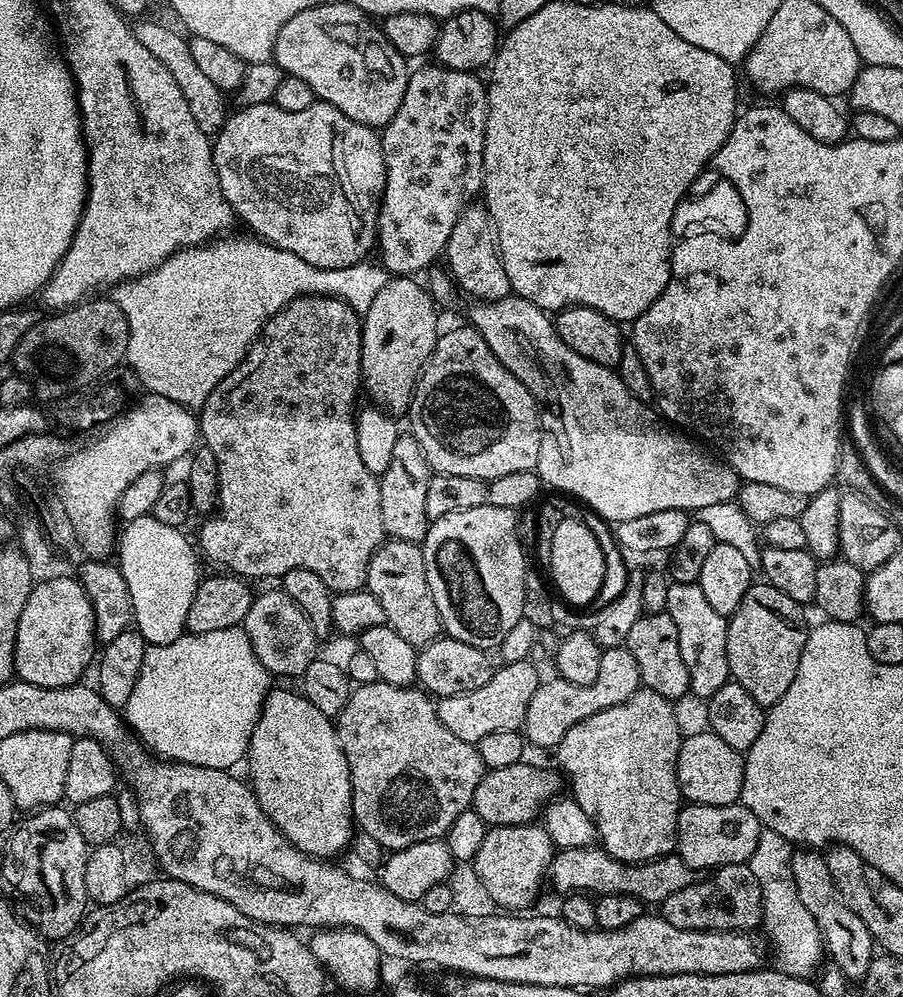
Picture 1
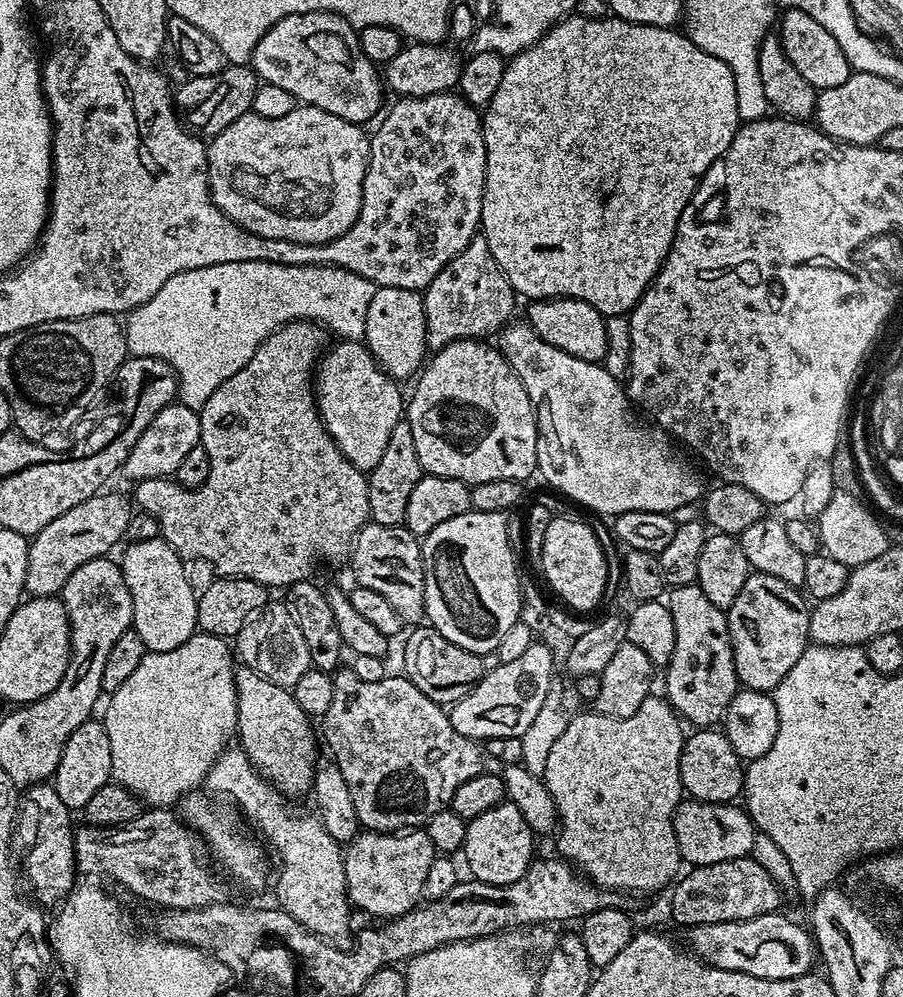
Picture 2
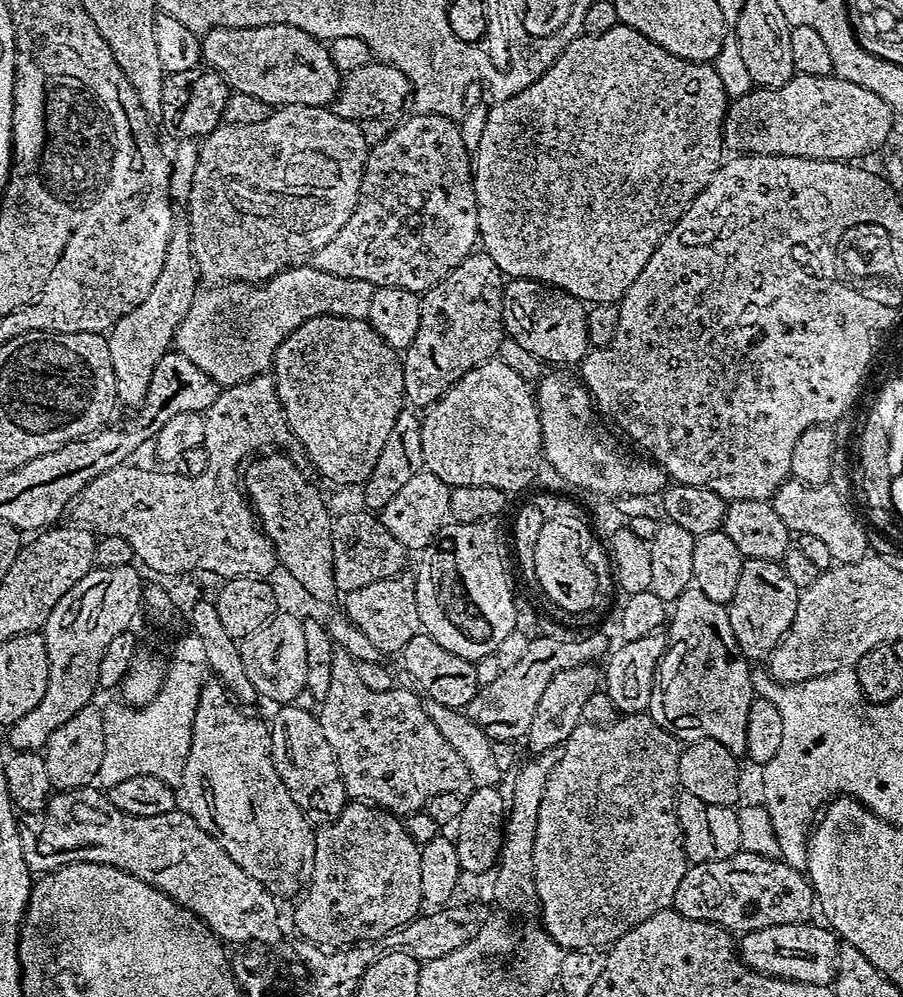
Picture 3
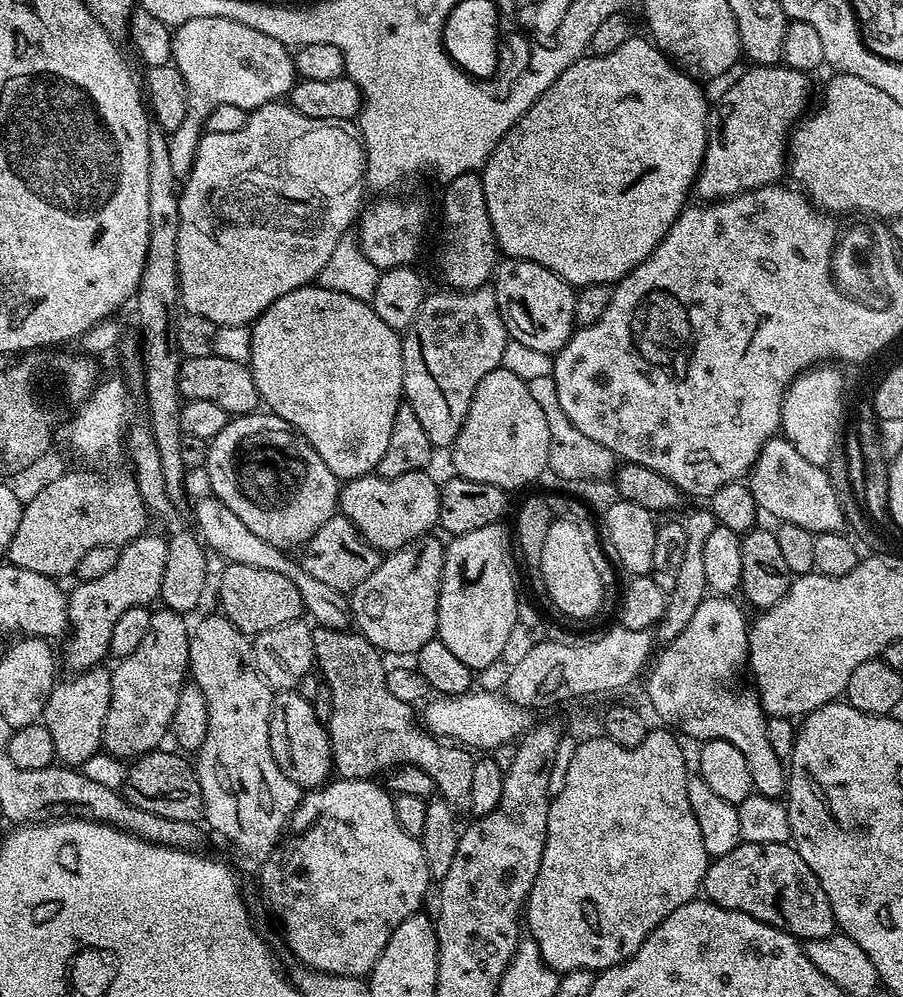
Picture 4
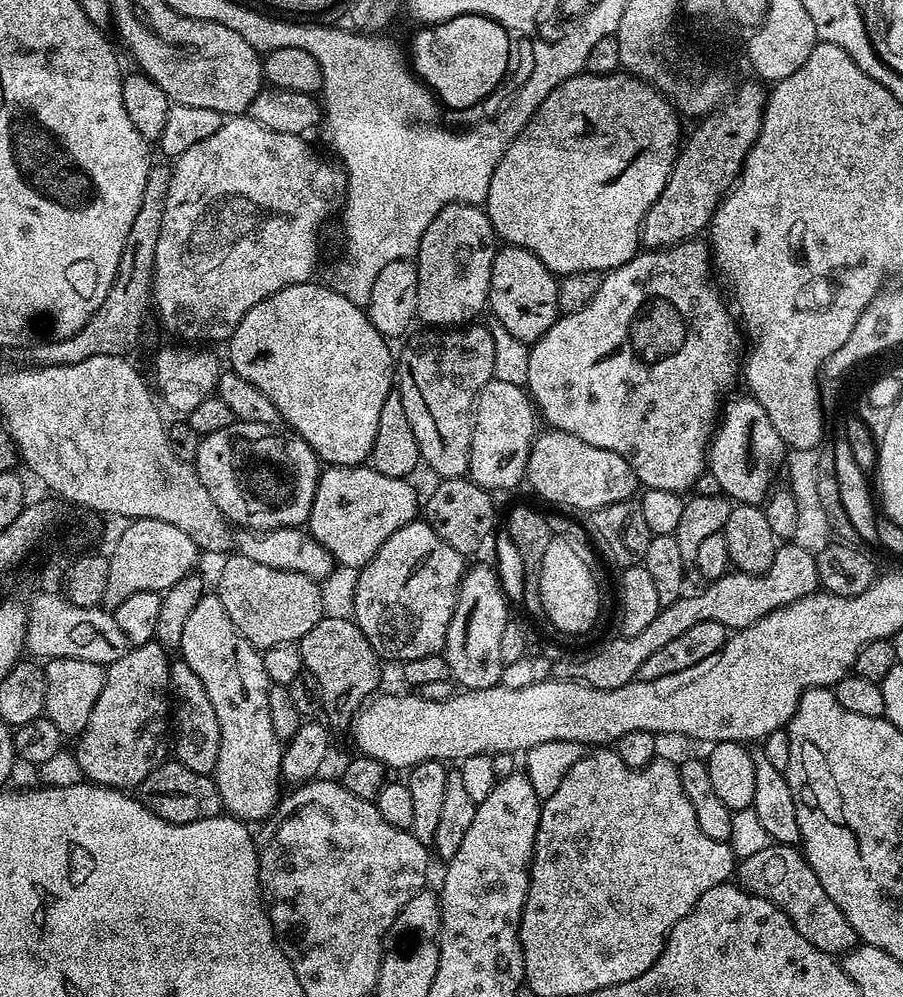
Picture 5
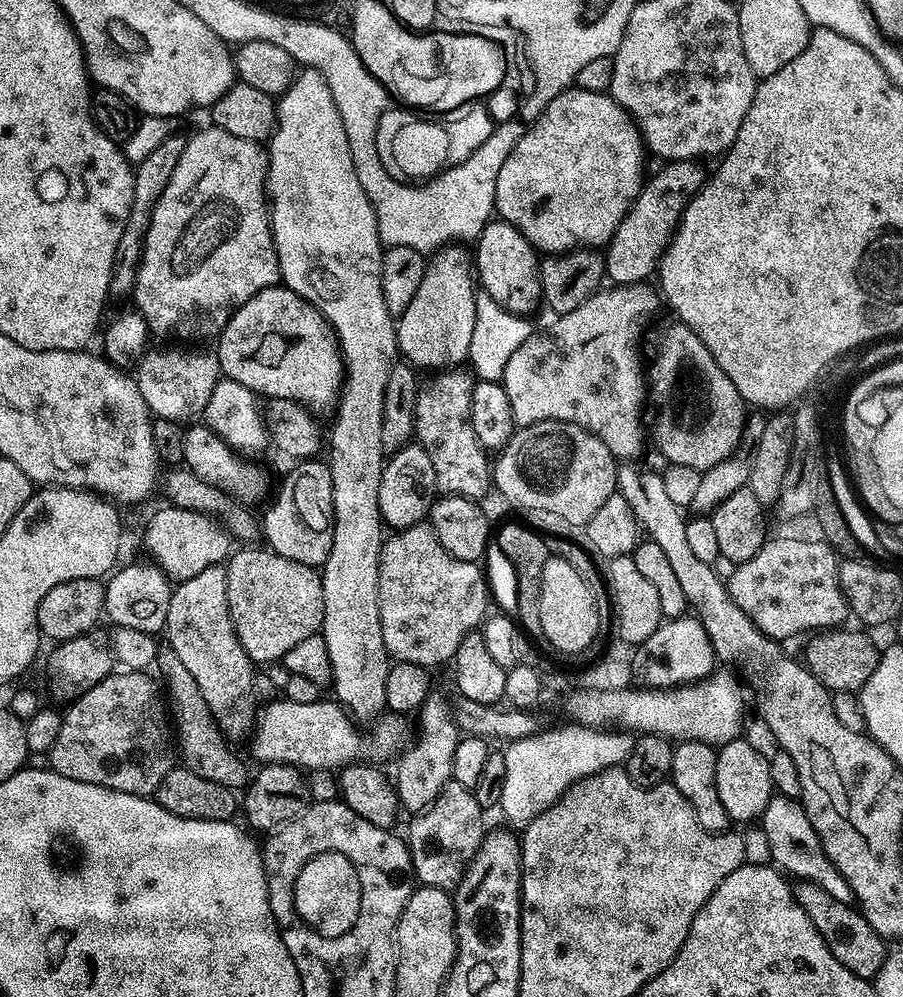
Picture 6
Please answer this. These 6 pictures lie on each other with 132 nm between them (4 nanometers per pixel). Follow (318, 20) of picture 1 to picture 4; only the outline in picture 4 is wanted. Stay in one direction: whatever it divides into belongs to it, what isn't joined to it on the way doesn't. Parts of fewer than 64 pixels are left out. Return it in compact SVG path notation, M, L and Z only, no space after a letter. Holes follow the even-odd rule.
M194 18L190 22L179 25L179 27L175 29L172 37L172 60L174 61L174 67L184 75L184 83L187 91L191 93L191 95L193 92L194 95L201 96L204 100L209 100L208 104L212 106L220 103L229 103L232 106L249 110L261 108L264 104L270 104L287 97L289 93L291 93L292 85L295 84L298 79L296 62L289 45L278 38L270 38L270 34L262 34L262 30L254 30L254 26L246 26L242 22L234 22L230 18Z

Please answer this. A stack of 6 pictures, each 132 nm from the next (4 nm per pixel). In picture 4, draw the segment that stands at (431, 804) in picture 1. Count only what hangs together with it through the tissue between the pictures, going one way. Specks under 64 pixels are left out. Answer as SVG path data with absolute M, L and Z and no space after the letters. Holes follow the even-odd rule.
M320 626L313 631L313 654L323 683L332 691L332 713L326 727L332 742L335 775L341 780L362 780L375 777L375 772L387 773L389 768L397 768L399 764L413 764L430 774L435 791L453 810L467 809L470 802L470 786L474 786L476 760L473 753L467 747L433 736L418 723L417 713L416 716L412 713L413 705L390 694L386 684L386 664L380 661L380 649L361 636L359 631Z

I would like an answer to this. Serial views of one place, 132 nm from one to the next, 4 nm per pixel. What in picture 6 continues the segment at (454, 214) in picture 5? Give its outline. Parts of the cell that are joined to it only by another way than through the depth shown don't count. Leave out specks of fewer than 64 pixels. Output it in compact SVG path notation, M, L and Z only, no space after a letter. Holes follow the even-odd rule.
M456 242L449 243L427 261L422 274L422 283L418 286L418 294L410 298L410 306L406 306L404 313L395 321L396 346L399 355L417 369L448 370L453 366L463 365L468 359L470 338L474 338L478 277L474 271L473 253L469 249L467 252L464 248L467 247Z

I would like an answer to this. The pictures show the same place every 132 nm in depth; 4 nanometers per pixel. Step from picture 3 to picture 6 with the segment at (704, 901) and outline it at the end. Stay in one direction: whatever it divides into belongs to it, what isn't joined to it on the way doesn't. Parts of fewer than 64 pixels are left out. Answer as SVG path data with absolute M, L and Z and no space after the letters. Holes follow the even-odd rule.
M801 880L792 884L792 893L796 895L796 900L806 910L810 922L822 934L828 949L858 978L871 981L880 972L880 967L884 964L886 955L886 941L883 936L877 934L866 922L866 918L852 904L838 902L822 886L818 886L809 880Z

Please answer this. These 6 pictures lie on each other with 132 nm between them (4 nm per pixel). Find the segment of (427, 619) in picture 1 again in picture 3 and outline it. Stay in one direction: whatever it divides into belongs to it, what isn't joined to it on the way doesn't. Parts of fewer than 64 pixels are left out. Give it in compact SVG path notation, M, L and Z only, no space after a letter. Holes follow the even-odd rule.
M359 511L337 515L332 526L334 574L337 585L345 593L353 592L355 588L362 586L370 586L370 582L380 582L391 576L399 576L405 571L404 544L388 532L383 520L371 511Z

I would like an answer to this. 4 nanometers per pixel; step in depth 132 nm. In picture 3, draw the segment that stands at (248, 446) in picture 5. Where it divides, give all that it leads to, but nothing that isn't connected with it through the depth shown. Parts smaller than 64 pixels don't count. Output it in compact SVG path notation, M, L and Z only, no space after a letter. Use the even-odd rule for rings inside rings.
M268 450L249 459L242 468L242 488L261 527L276 547L279 563L300 581L309 597L328 600L338 592L332 541L334 516L328 513L328 504L319 486L280 451L284 450Z

